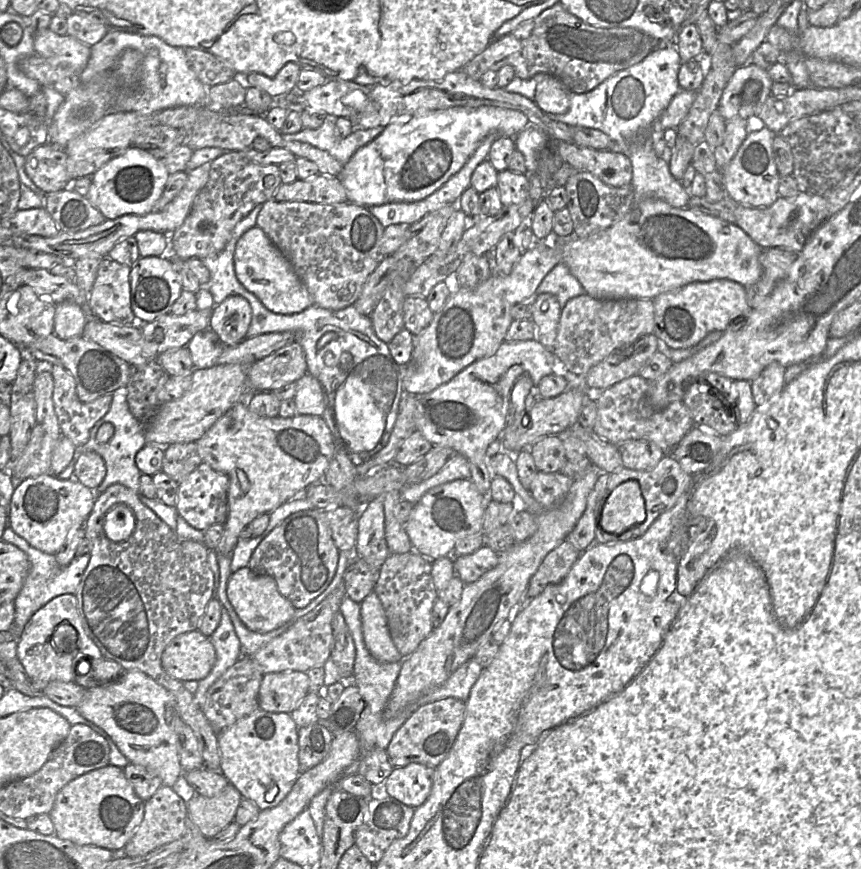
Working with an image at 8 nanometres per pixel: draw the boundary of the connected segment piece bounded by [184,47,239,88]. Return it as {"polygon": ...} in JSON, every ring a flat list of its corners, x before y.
{"polygon":[[192,47,184,49,188,65,207,88,239,78,226,62,213,54]]}

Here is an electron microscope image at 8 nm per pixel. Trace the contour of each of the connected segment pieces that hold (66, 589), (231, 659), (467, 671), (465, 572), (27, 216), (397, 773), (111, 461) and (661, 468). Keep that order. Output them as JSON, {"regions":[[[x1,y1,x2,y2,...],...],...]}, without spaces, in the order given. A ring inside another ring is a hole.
{"regions":[[[10,526,4,530,2,540,13,544,23,551,29,560,30,568,23,582,23,590,14,600,14,621,10,635,14,638,21,634,34,613,53,598,63,594,76,594,83,573,89,563,90,554,77,556,66,566,60,566,55,554,44,553,29,545,22,537,18,536]],[[225,607,222,608,220,624,210,639,215,648,216,661,210,673,198,681,198,688,194,694,195,701,201,709,209,687,241,657,241,643]],[[475,658,462,664,441,686,423,696,417,703,425,705,437,700,453,697,466,702,472,686,475,684,483,667]],[[482,545,472,554,454,559,454,569,465,584,477,581,497,564,498,553,486,545]],[[43,207,16,211,10,219,10,224,29,235,54,237,60,232]],[[420,763,394,767,383,783,389,796,407,806,417,808,428,798,433,783,434,768]],[[120,387,112,393,112,404,107,414,100,419,90,430,88,441,80,446,76,447,75,453,70,464,58,474,58,479,71,479,73,477,74,465,79,456,88,451,94,451,98,453,104,460,106,465,106,475,102,483,97,487,97,492,100,494,104,492,110,485,121,484,134,492,139,491,139,478,141,476,140,470,135,464,135,456,139,450,146,445,146,439,144,436,145,426,140,423,130,412,127,402,127,389,126,387],[105,424,112,424,114,427,114,434,105,444,100,444,96,441,96,434,99,428]],[[664,455,652,470,633,470,623,467,610,473,607,490,603,499,606,500,620,483,629,479,639,482,645,500,646,517,641,524,648,523,651,525,662,513,676,504,680,496,688,489,692,475,684,471,678,461,671,455]]]}

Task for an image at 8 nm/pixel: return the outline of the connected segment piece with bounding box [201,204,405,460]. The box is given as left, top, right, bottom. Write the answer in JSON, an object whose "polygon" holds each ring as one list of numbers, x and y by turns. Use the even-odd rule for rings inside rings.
{"polygon":[[258,204,248,215,236,224,230,241,221,252,215,256,201,259,203,264,210,271,210,280,207,285,202,287,206,287,211,293,214,306,220,304,231,295,239,295,248,301,252,316,246,338,253,338,267,333,285,331,295,332,295,343,298,343,305,353,307,373,315,377,321,384,326,397,327,408,331,411,333,417,335,417,341,439,353,456,367,460,380,452,389,441,397,418,399,403,404,392,402,382,405,366,398,365,394,361,388,349,388,345,376,336,370,317,360,314,354,305,347,306,338,311,311,305,298,313,289,315,277,314,265,308,256,296,243,287,237,280,234,271,233,258,235,246,237,241,247,230,256,226,256,218,261,208,262,204],[326,353,333,354,332,365,327,365,325,363,324,356]]}

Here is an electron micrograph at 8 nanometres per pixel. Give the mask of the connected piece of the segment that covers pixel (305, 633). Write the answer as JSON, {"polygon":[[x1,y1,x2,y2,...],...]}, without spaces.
{"polygon":[[343,578,342,584,316,608,297,619,287,631,272,639,252,655,261,672,264,675,284,671,307,672,315,667,323,667,325,662,330,659,333,648,332,620,340,610,340,605,345,596,346,590]]}

